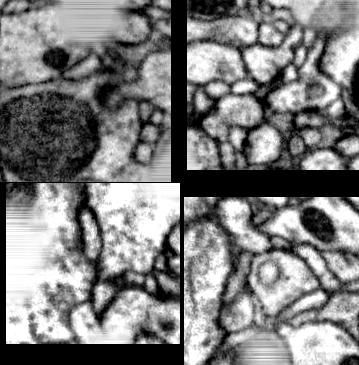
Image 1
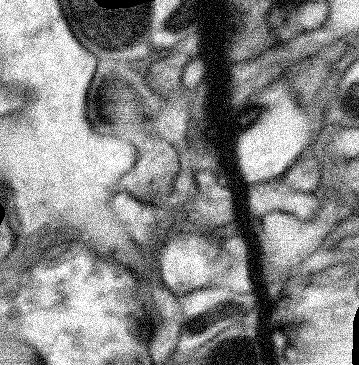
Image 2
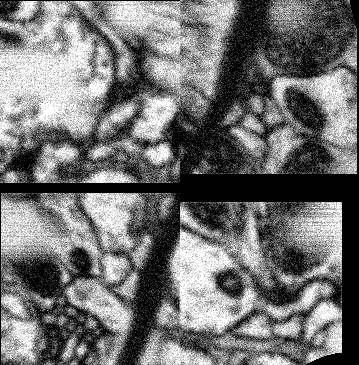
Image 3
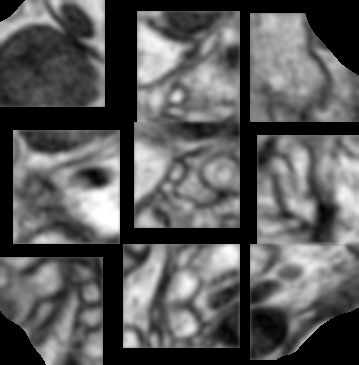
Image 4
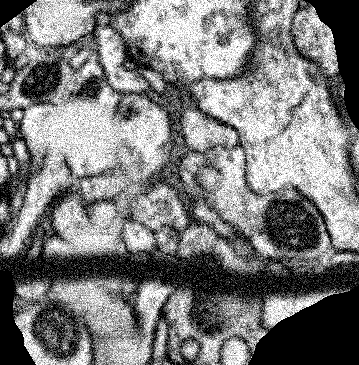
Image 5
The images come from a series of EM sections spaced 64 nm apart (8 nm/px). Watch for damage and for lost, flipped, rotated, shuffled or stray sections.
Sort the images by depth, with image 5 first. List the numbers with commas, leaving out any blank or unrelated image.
5, 2, 3, 4, 1

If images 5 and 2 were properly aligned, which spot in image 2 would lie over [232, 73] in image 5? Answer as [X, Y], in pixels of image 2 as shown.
[78, 255]

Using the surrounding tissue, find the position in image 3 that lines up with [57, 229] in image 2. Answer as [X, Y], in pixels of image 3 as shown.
[125, 44]

